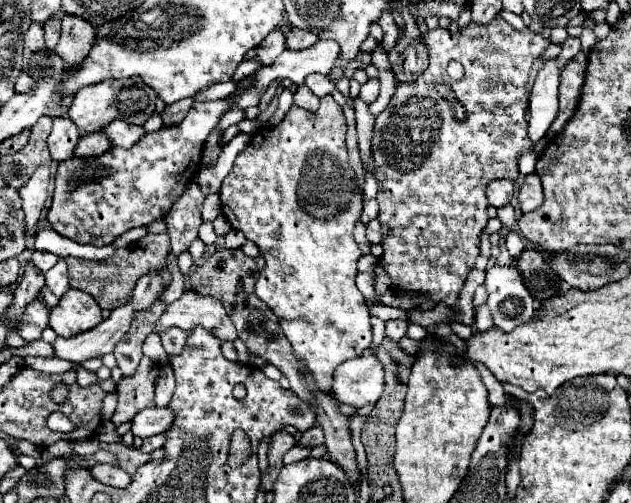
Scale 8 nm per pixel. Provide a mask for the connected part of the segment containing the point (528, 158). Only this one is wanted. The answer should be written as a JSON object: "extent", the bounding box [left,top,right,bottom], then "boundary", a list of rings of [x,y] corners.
{"extent":[517,150,537,175],"boundary":[[[533,150],[531,152],[523,152],[523,156],[517,161],[519,172],[523,175],[535,172],[536,163],[537,155]]]}

